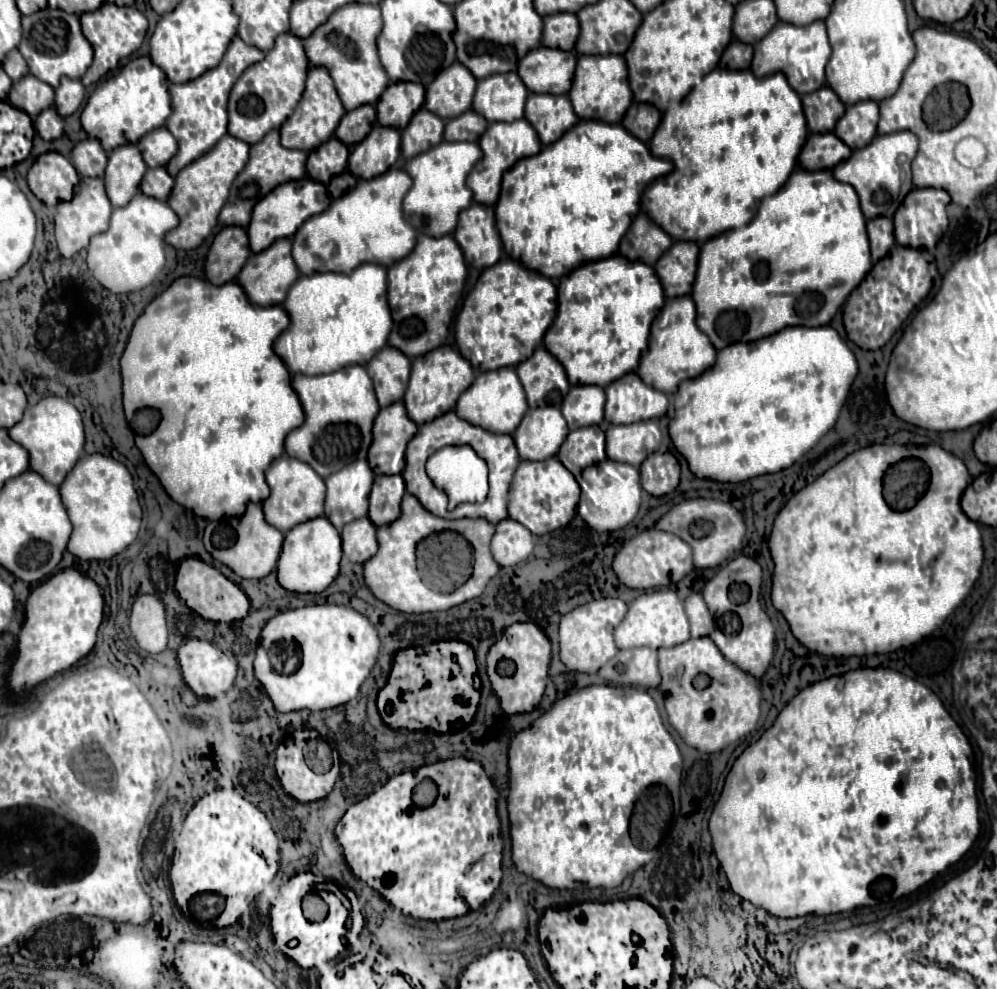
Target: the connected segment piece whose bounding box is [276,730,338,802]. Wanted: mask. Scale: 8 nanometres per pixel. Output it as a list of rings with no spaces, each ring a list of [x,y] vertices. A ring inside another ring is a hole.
[[[298,730],[284,736],[276,748],[276,774],[282,788],[298,802],[314,802],[332,790],[338,770],[314,774],[304,762],[304,746],[308,742],[308,730]]]

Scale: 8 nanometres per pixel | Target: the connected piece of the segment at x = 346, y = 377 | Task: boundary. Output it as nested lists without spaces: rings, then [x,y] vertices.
[[[346,366],[332,374],[322,376],[292,376],[292,388],[296,390],[306,420],[302,426],[292,430],[286,438],[286,454],[308,462],[314,470],[326,478],[336,470],[342,470],[348,462],[366,458],[372,442],[372,422],[380,410],[372,380],[364,366]]]

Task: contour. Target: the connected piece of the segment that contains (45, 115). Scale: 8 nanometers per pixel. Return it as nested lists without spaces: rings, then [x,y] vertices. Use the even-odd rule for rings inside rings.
[[[54,108],[44,110],[36,118],[34,126],[36,126],[36,132],[40,134],[40,138],[44,138],[44,140],[56,140],[64,134],[64,120],[56,114]]]

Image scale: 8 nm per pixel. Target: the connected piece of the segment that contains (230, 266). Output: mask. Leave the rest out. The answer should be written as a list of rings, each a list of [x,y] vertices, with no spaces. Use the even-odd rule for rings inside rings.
[[[240,226],[222,228],[206,256],[206,278],[212,284],[232,282],[250,256],[246,230]]]

